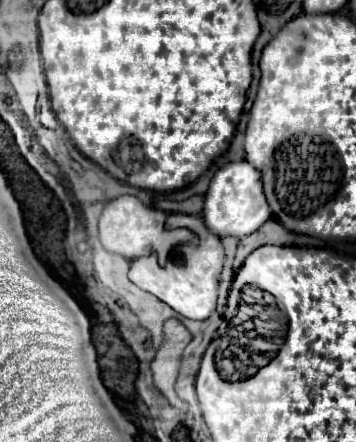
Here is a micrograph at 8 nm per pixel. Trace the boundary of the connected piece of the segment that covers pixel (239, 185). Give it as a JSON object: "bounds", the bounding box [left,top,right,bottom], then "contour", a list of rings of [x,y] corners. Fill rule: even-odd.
{"bounds":[204,161,270,237],"contour":[[[248,161],[226,163],[210,181],[204,201],[204,223],[218,237],[246,237],[260,229],[270,219],[270,207],[266,203],[260,171],[254,169]]]}

